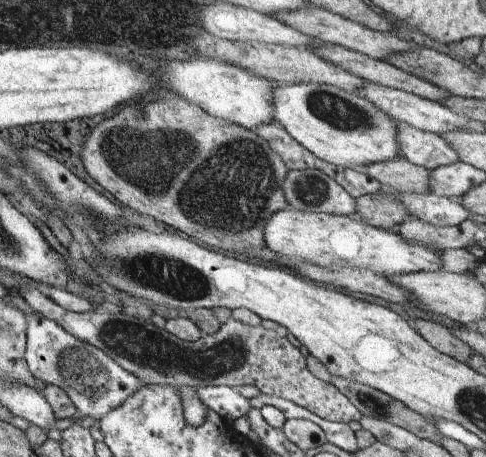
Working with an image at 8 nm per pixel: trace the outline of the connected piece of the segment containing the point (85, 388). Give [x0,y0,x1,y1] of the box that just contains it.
[25,311,149,420]

